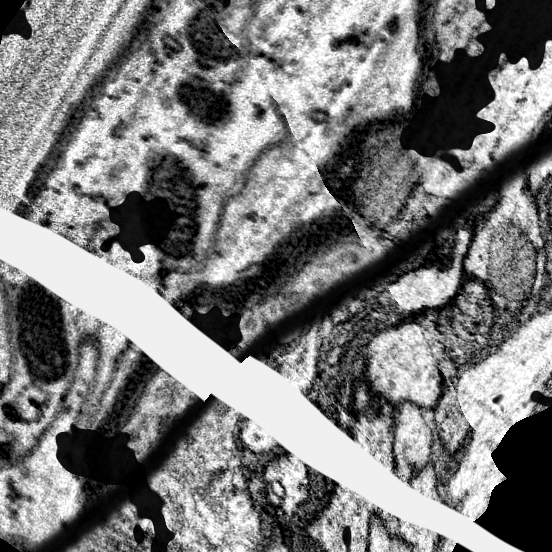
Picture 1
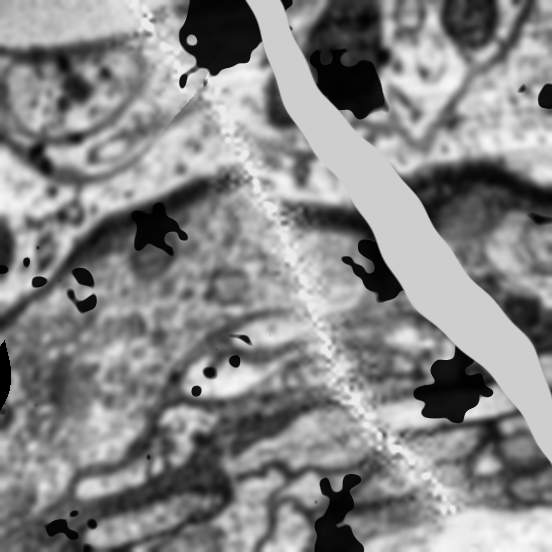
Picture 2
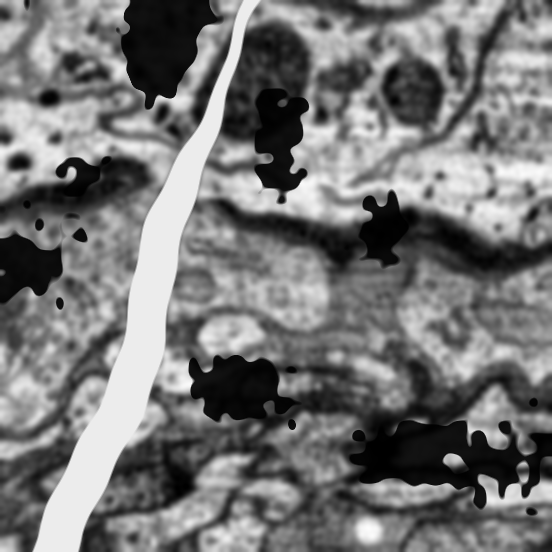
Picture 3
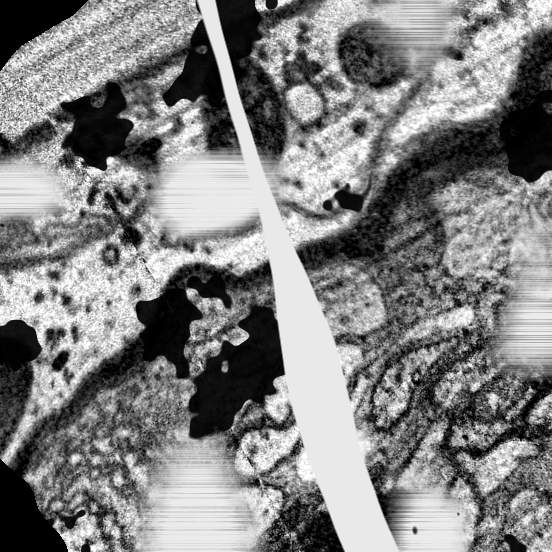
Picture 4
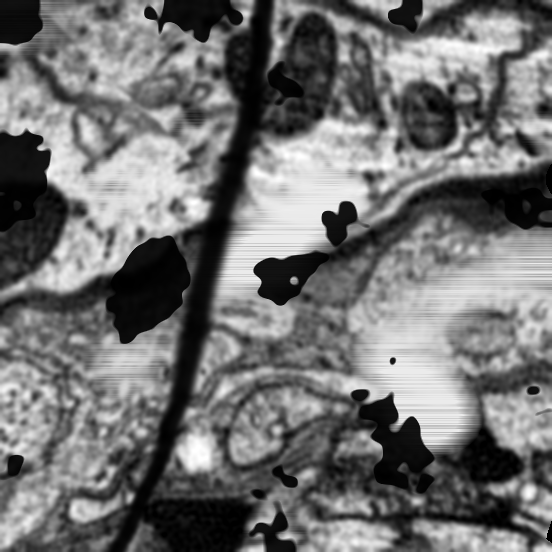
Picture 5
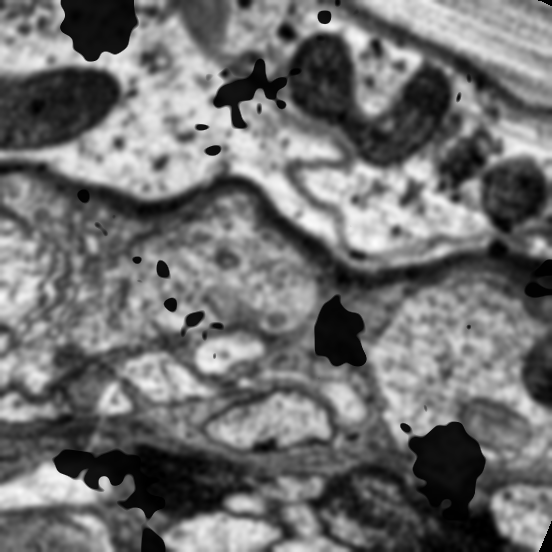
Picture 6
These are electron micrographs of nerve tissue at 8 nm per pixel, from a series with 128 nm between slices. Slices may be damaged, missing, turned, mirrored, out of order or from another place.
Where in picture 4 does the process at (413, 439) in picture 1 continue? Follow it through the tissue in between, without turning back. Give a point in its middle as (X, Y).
(485, 472)

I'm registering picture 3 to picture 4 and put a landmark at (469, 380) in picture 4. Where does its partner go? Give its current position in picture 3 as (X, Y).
(367, 421)

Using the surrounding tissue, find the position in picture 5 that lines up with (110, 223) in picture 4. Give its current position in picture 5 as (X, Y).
(170, 109)

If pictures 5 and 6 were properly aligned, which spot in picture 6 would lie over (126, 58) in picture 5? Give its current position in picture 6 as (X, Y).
(217, 27)

